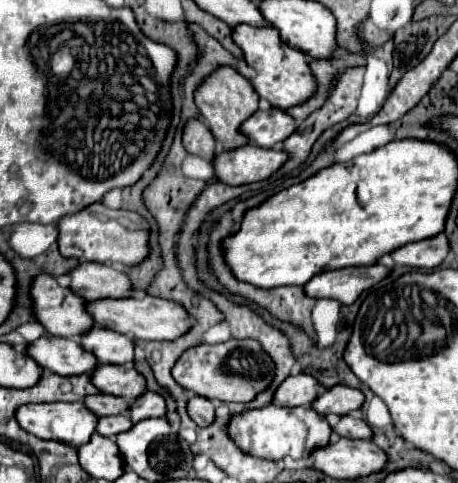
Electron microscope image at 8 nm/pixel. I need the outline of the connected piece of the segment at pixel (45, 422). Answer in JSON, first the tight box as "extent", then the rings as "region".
{"extent":[17,403,99,447],"region":[[[35,403],[35,405],[23,405],[17,409],[17,421],[19,425],[43,439],[53,439],[53,441],[63,441],[63,443],[73,443],[73,447],[85,445],[91,435],[95,433],[99,417],[91,413],[91,409],[85,407],[85,403]]]}

